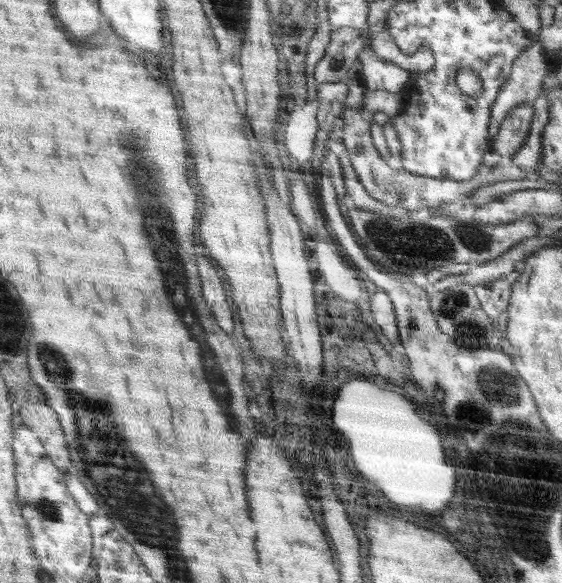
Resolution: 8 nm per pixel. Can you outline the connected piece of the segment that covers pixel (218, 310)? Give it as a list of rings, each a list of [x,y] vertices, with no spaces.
[[[200,256],[198,258],[198,268],[201,270],[202,288],[211,314],[216,318],[217,324],[220,324],[221,328],[232,334],[232,330],[235,330],[234,322],[232,322],[232,312],[228,308],[226,294],[224,294],[224,288],[222,288],[222,280],[220,280],[214,264],[208,258]]]

